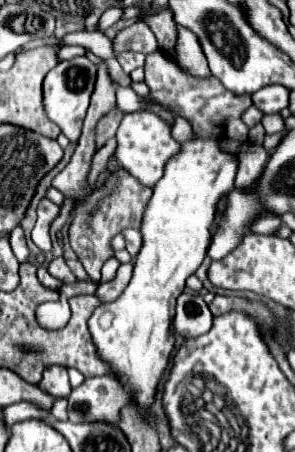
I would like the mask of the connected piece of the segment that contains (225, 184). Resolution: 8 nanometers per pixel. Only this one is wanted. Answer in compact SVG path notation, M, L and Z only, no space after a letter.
M156 50L146 56L144 72L146 72L144 82L150 88L150 98L168 106L178 116L188 120L192 124L194 136L180 146L180 152L176 152L172 160L168 160L168 164L164 166L164 176L152 188L152 196L148 200L148 208L144 210L142 226L140 226L142 248L134 260L134 276L128 288L122 292L118 300L110 304L100 304L94 310L92 320L88 320L88 326L90 326L90 334L92 334L92 340L96 342L100 358L112 364L112 372L130 390L132 401L152 424L153 421L147 410L153 403L156 384L168 364L168 356L174 346L172 316L174 316L176 298L184 292L188 276L192 276L202 264L210 238L212 238L212 226L216 220L218 204L234 188L238 162L236 162L236 156L226 152L222 144L224 140L238 140L238 142L246 140L248 126L240 120L240 116L252 106L252 98L232 96L232 92L228 92L220 84L220 80L216 80L214 76L208 76L208 80L196 80L196 76L188 76L188 72L184 72L184 68L180 68L164 50Z

